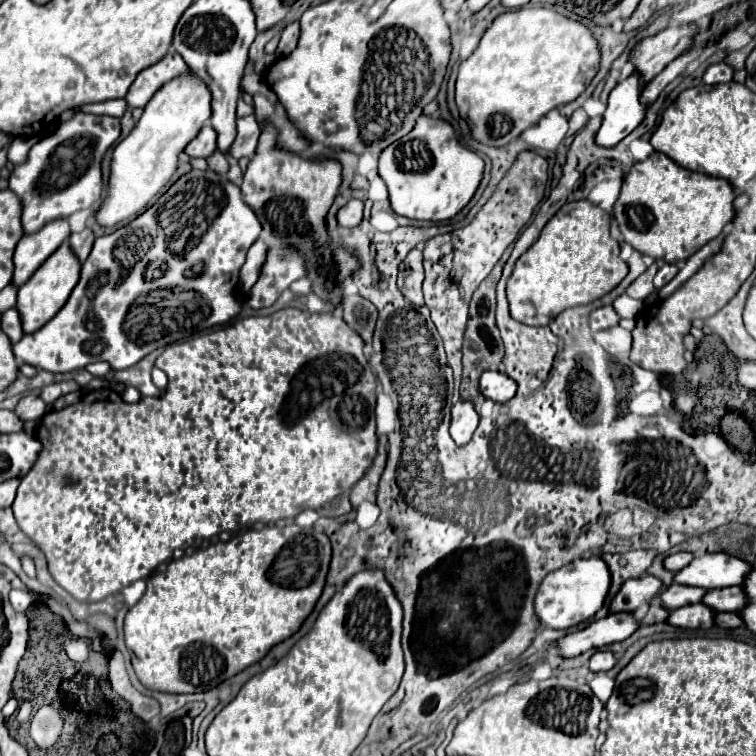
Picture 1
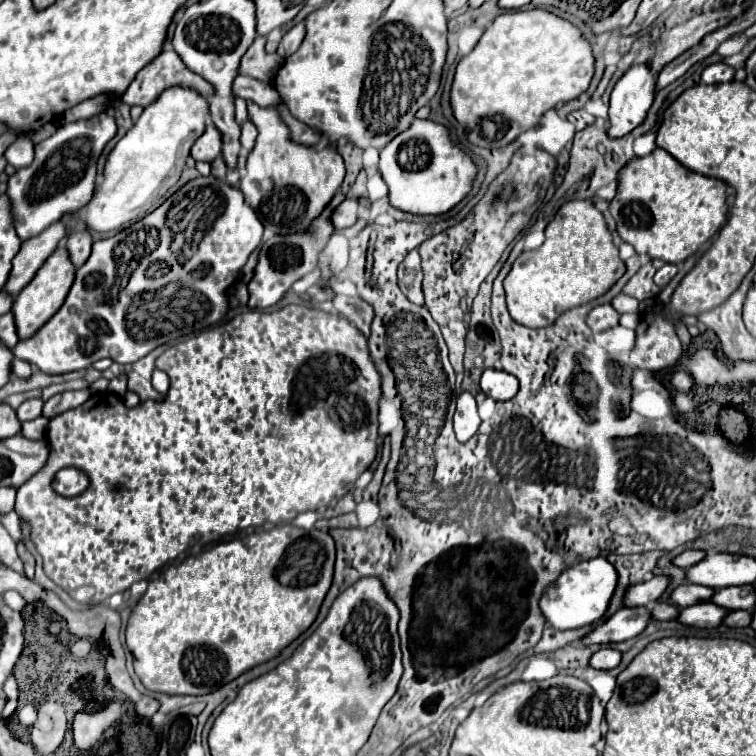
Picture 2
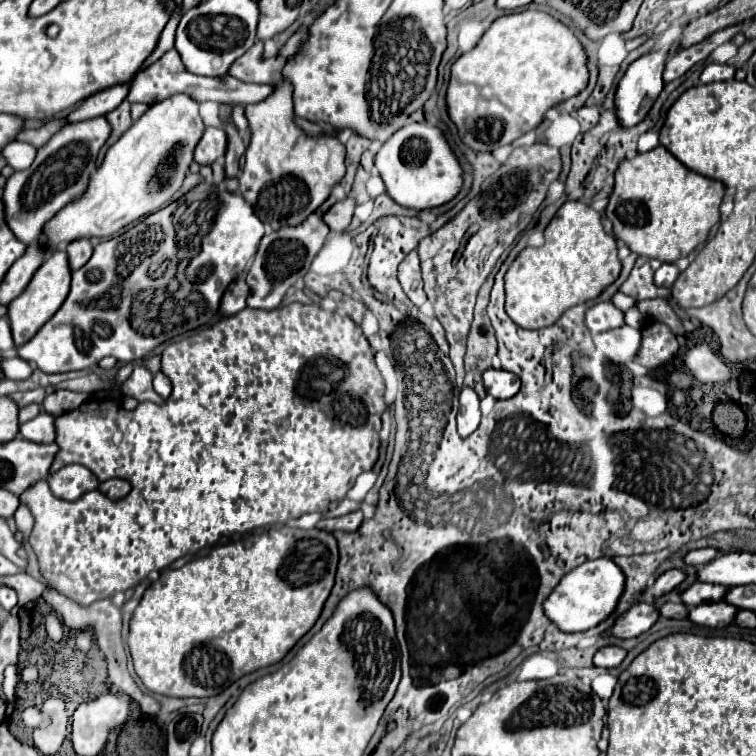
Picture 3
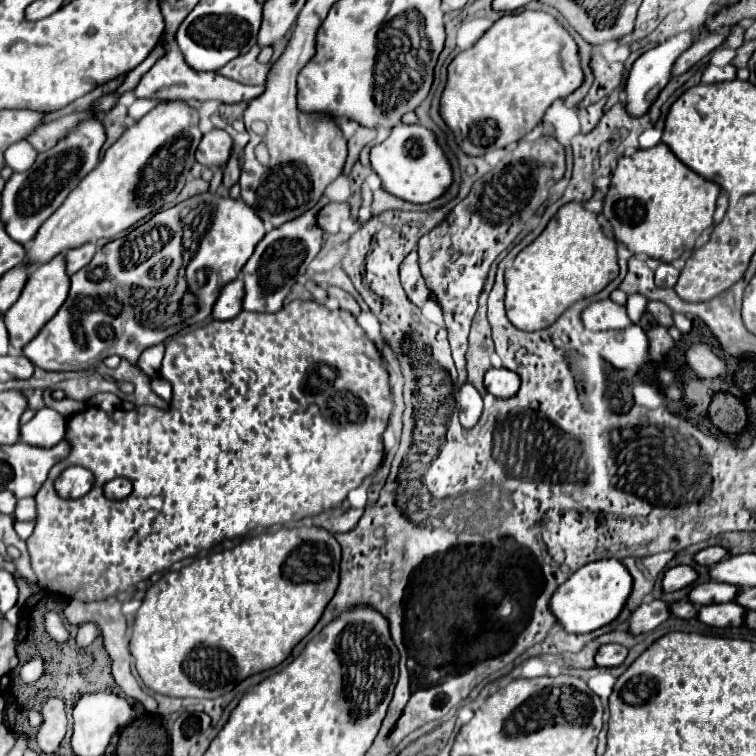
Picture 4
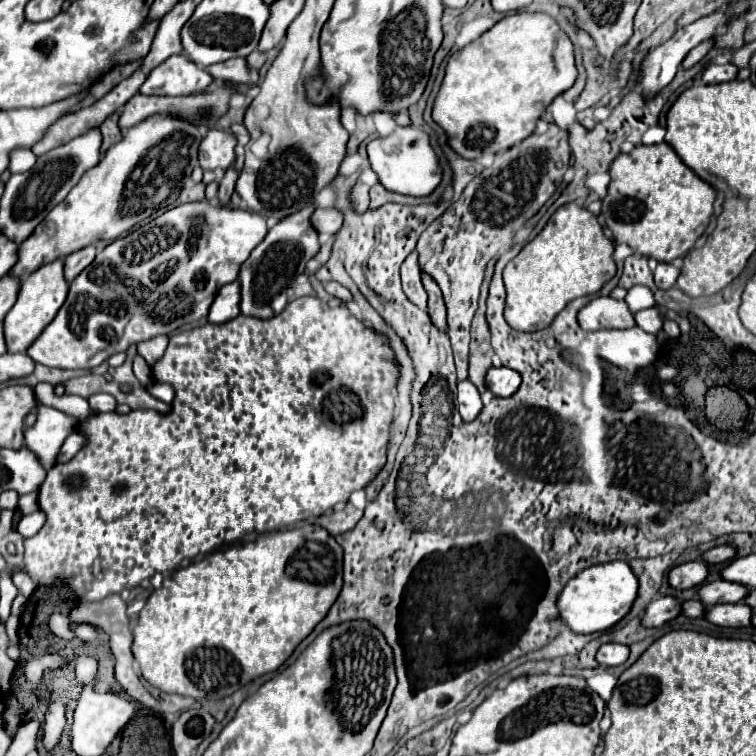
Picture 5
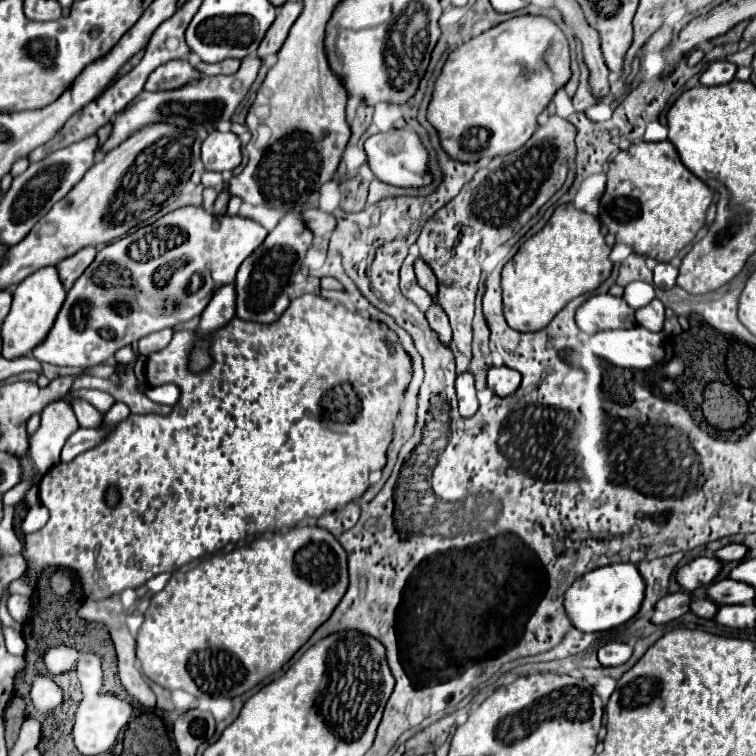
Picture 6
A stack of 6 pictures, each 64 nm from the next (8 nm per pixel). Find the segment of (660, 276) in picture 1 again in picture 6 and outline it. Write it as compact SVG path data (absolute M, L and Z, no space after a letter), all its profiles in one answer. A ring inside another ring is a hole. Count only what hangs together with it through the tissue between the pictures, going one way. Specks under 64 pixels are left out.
M660 262L654 268L654 286L672 288L676 284L676 276L678 276L678 268L674 268L672 264Z

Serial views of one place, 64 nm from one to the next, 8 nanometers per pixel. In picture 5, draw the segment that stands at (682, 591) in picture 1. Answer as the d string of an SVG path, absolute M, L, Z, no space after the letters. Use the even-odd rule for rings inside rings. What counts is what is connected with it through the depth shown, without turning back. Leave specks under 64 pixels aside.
M716 580L716 582L708 582L704 584L698 594L700 600L706 606L714 606L714 604L722 604L722 602L742 602L748 596L748 588L736 582L728 582L728 580Z

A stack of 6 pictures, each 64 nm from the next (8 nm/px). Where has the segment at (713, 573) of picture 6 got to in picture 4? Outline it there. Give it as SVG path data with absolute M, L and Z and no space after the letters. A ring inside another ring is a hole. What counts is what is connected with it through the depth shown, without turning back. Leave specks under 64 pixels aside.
M674 566L674 568L666 570L662 588L664 588L664 592L676 592L676 590L686 588L692 582L696 582L696 578L698 578L698 572L692 566Z

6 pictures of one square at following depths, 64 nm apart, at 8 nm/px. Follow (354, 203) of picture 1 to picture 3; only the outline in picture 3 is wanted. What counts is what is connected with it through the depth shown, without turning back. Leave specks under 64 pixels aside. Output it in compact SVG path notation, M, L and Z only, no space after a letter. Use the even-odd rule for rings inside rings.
M346 198L342 202L336 202L322 218L332 232L342 232L350 224L352 214L354 214L354 200Z

